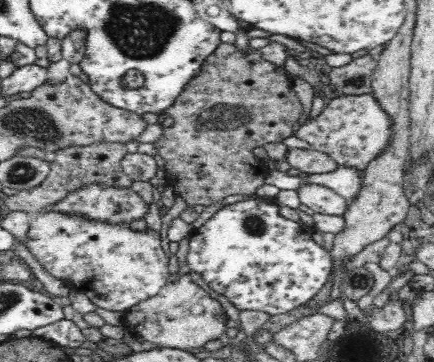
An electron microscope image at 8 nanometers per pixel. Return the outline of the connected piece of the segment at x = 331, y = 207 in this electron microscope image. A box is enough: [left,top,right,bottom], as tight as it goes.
[296,184,348,216]

